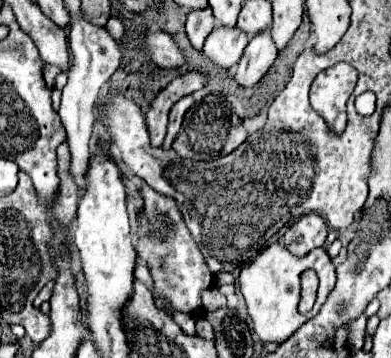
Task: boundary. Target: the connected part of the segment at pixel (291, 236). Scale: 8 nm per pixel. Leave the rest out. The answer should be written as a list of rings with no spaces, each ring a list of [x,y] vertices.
[[[310,213],[310,215],[300,217],[298,221],[294,221],[288,227],[288,231],[284,235],[284,243],[292,255],[304,257],[312,249],[322,247],[326,237],[328,237],[326,221],[320,215]]]

